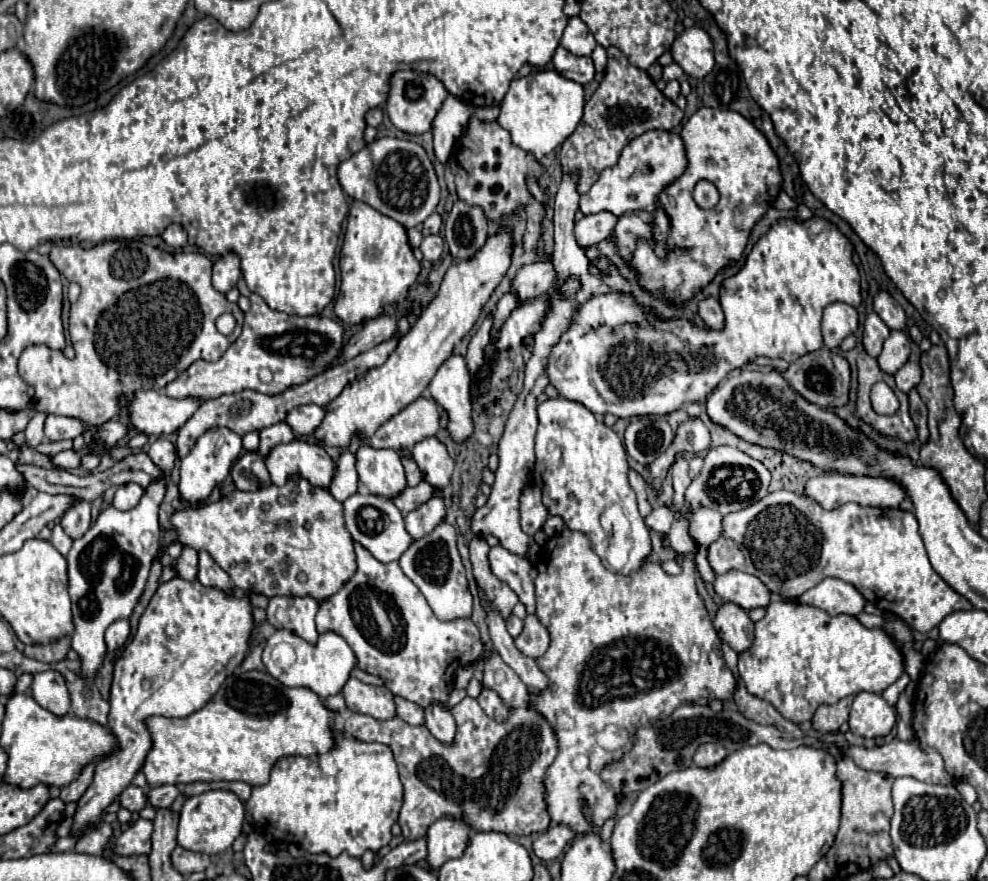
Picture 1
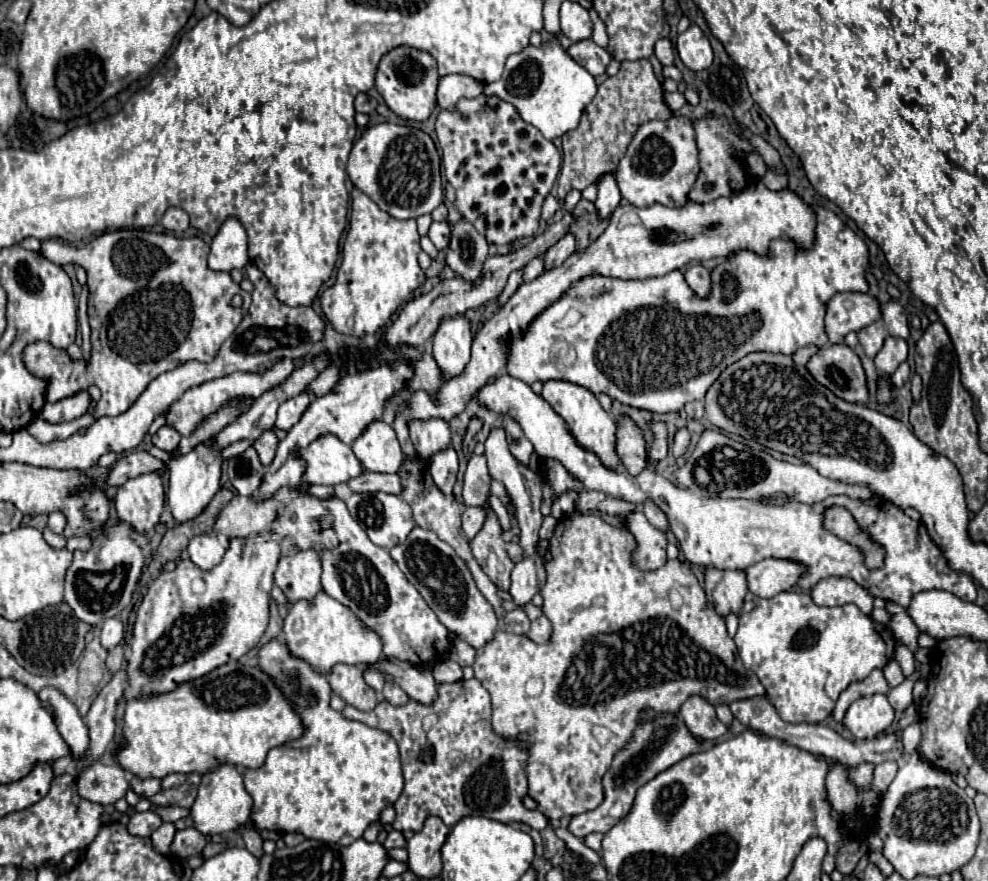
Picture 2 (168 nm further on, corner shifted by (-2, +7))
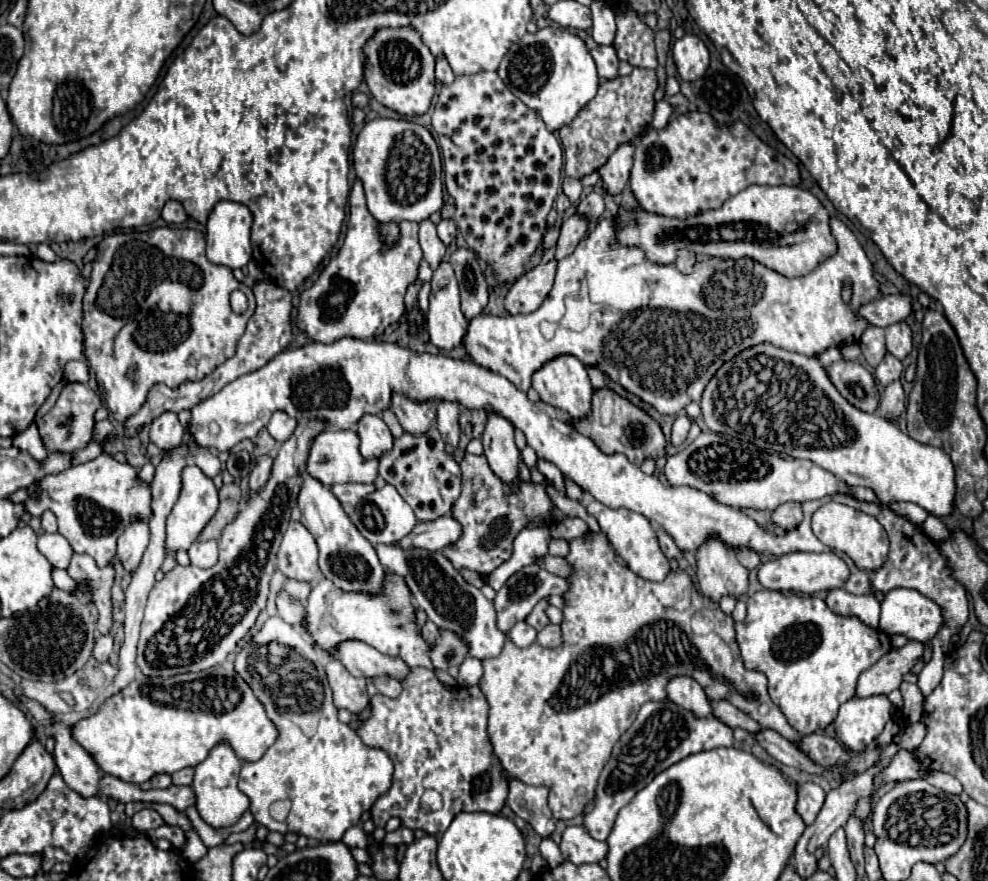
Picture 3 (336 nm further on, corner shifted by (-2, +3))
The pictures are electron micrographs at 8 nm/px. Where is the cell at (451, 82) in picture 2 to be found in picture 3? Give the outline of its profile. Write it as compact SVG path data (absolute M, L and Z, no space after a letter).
M438 59L436 61L436 79L442 83L442 85L450 85L454 81L454 73L450 69L450 65L444 61L444 59Z

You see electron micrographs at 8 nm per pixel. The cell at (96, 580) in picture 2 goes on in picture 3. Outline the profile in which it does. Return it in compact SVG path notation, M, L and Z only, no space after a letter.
M54 569L52 573L52 579L54 579L54 585L66 593L74 593L74 591L84 591L84 593L92 593L92 589L86 589L82 585L88 585L86 581L76 581L72 579L64 569Z

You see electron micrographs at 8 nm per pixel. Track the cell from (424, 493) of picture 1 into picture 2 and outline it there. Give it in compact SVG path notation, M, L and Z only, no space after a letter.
M364 471L360 477L348 481L348 489L352 493L378 493L378 491L384 491L384 493L398 495L402 485L400 485L400 477L398 475Z

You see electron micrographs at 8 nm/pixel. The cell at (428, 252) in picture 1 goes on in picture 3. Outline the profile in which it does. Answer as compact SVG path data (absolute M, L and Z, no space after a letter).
M442 219L438 223L438 237L444 245L450 245L450 241L456 237L456 223L452 219Z

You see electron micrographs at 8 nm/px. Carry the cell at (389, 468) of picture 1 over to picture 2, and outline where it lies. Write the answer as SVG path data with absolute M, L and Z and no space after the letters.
M372 421L364 433L352 443L352 451L368 471L396 473L404 463L404 453L400 451L396 433L392 425Z

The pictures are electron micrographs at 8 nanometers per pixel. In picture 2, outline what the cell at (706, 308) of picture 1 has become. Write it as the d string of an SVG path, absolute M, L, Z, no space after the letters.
M692 265L686 269L684 279L696 295L708 297L710 293L710 271L708 269L704 269L702 265Z

